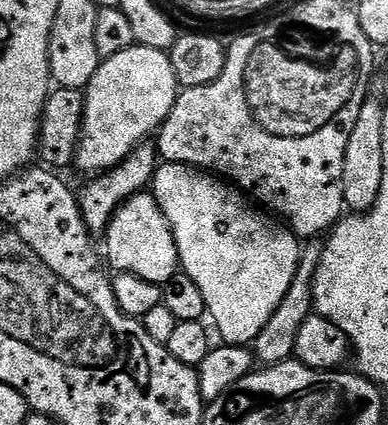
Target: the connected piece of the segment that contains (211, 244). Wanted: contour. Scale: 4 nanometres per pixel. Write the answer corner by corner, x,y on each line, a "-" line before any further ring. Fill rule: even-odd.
162,161
153,173
151,193
163,216
167,216
171,224
171,232
179,248
180,269
191,276
199,292
203,292
205,309
208,317
213,317
215,330
217,325
221,333
220,341
227,346
249,346
259,336
259,332
267,328
267,320
271,320
275,308
279,308
283,296
287,296
291,280
295,280
303,249
297,235
288,226
250,204
246,195
228,181
218,180
212,173
195,166

